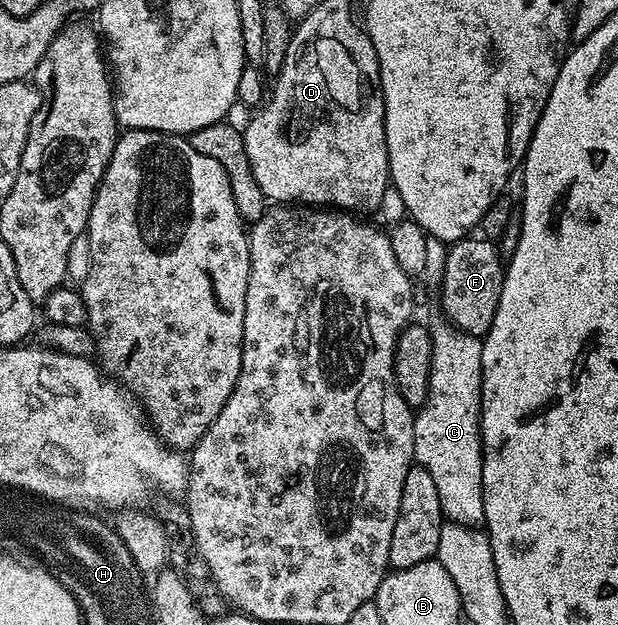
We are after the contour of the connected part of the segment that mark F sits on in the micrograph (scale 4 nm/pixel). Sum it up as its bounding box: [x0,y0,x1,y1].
[438,236,506,336]

